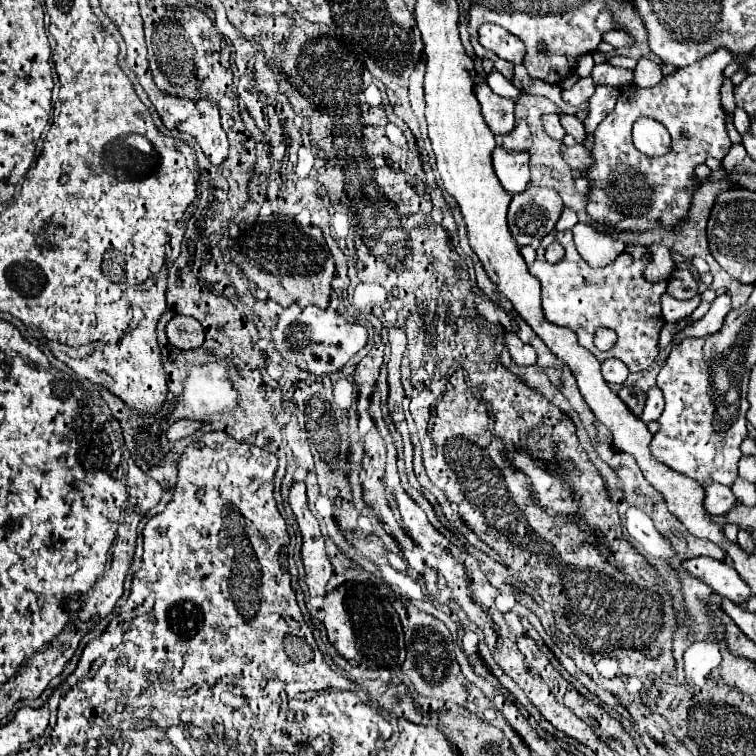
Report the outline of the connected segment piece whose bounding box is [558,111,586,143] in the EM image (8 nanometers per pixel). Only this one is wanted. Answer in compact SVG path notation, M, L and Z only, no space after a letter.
M558 111L558 117L560 117L562 127L566 129L566 133L570 133L576 139L576 143L584 143L586 141L586 133L584 133L582 121L578 121L576 115L566 115L566 113Z

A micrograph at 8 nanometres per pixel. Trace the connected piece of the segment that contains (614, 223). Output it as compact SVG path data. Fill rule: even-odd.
M720 49L702 61L678 69L664 77L658 85L642 89L634 83L620 87L620 95L612 113L598 125L594 131L594 149L592 149L592 167L586 171L586 179L590 181L586 213L594 223L614 227L620 233L650 233L658 227L666 231L674 231L682 227L690 217L692 197L696 193L698 181L694 169L706 159L724 159L730 151L732 143L726 129L726 113L720 105L720 87L724 81L724 69L732 61L732 55L726 49ZM638 117L654 117L660 121L672 135L672 151L664 157L646 157L632 143L632 123Z

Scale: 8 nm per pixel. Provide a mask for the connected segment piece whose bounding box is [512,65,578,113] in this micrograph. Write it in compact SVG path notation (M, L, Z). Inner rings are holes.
M524 65L514 67L514 79L512 79L512 83L514 83L514 87L518 87L522 93L528 93L528 95L544 95L544 97L548 97L548 99L554 101L558 107L562 107L566 113L576 113L576 111L578 111L578 109L574 109L574 107L564 105L564 101L562 101L562 97L560 97L560 93L562 93L560 85L552 85L552 83L548 83L548 81L530 77Z

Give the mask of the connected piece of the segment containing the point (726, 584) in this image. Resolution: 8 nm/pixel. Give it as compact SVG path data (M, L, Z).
M692 557L682 561L682 569L706 583L716 595L734 603L744 603L752 593L750 587L746 587L746 583L738 577L736 569L724 561L712 557Z

